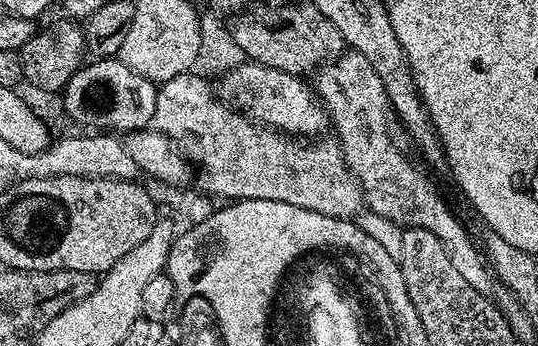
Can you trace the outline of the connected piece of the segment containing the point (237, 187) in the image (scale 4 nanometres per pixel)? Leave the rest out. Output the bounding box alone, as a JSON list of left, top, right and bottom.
[152,73,363,219]

